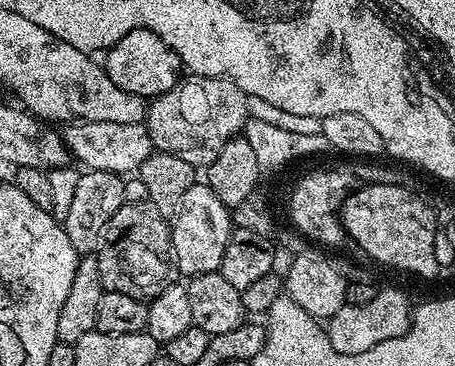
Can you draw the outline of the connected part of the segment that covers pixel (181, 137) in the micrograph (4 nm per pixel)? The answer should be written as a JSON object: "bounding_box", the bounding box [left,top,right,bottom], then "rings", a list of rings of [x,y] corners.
{"bounding_box":[144,76,248,168],"rings":[[[186,76],[147,105],[144,125],[158,150],[167,150],[196,168],[205,168],[233,138],[243,133],[248,119],[247,97],[235,82],[226,78]]]}

